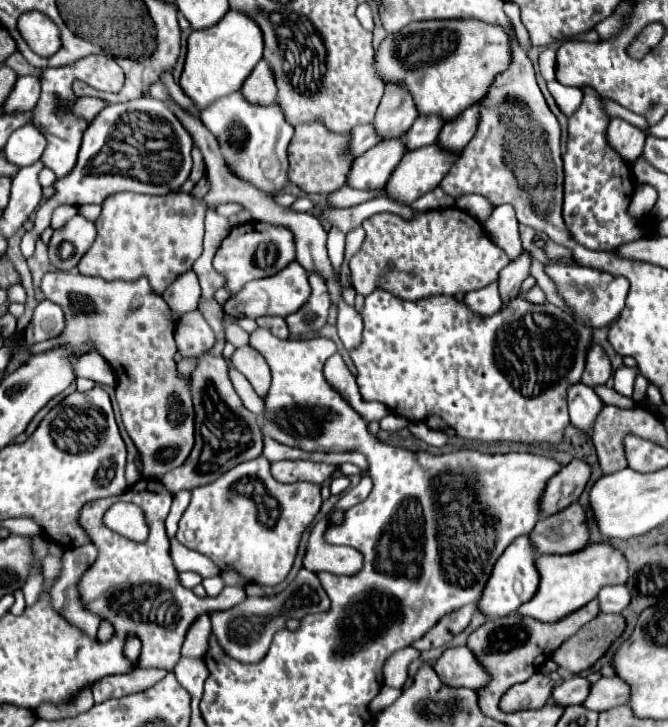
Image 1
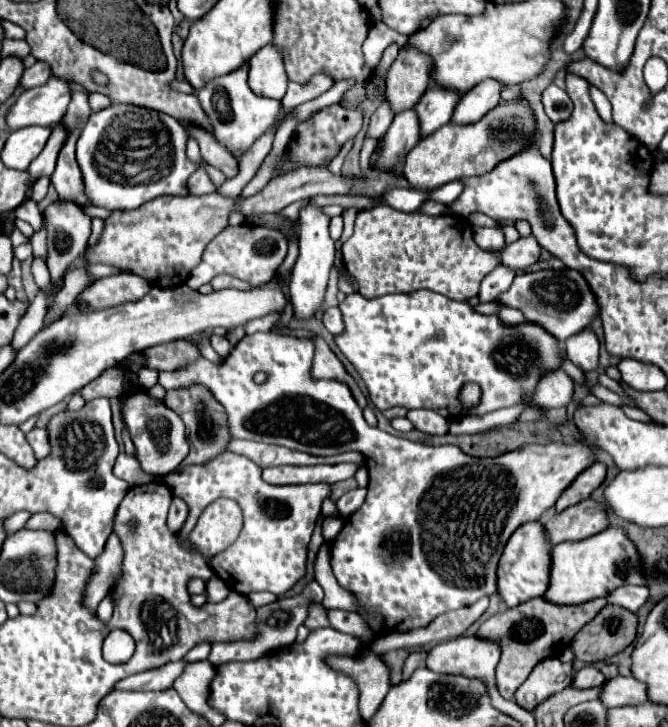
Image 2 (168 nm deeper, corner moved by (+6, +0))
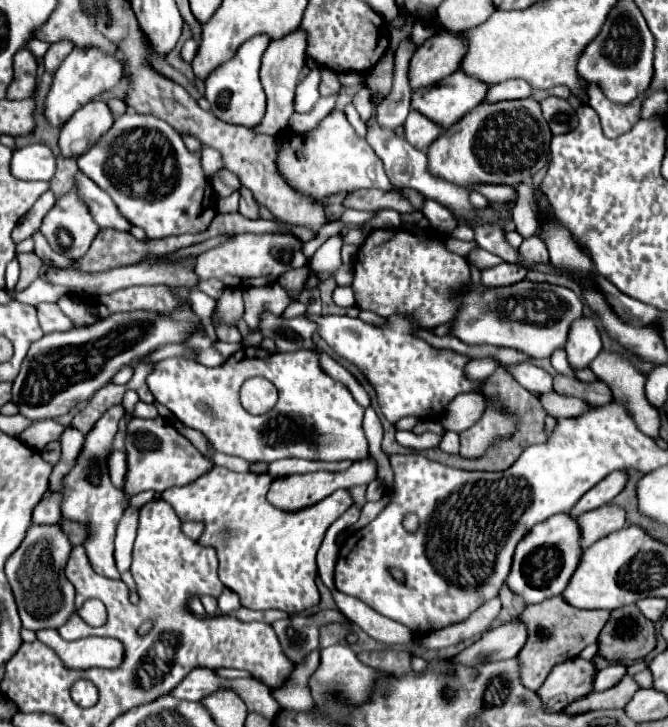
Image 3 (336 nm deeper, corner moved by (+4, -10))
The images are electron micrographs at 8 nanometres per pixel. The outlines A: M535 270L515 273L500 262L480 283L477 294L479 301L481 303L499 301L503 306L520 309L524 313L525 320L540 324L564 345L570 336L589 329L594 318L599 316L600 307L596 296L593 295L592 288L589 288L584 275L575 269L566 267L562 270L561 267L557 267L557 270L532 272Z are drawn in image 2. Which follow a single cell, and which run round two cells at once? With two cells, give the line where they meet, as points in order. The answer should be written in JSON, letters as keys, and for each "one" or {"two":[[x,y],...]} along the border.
{"A":{"two":[[517,273],[509,287],[497,300]]}}

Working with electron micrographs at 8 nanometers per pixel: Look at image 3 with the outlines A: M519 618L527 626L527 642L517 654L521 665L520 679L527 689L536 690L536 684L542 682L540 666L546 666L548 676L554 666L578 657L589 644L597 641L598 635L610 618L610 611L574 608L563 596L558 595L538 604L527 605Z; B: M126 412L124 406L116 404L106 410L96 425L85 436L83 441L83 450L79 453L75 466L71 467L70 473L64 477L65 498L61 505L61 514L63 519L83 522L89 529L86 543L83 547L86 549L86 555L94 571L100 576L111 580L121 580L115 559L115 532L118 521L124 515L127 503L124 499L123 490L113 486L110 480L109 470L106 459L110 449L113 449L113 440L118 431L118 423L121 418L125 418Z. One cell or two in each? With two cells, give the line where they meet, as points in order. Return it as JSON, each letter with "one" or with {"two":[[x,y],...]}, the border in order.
{"A":"one","B":"one"}

